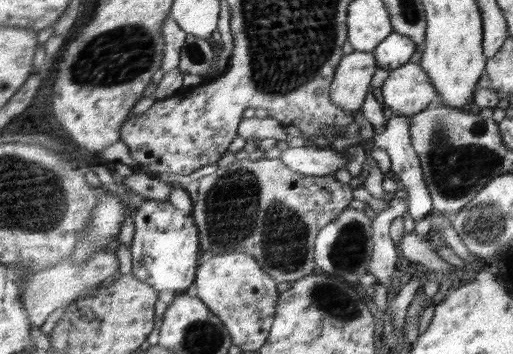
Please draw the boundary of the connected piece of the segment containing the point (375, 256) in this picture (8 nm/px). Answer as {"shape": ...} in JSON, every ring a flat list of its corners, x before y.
{"shape":[[394,197,388,209,376,214,371,221,372,233,372,255,368,262,368,273,373,275,375,281,389,286,391,277,397,271,398,252,390,236,389,228,397,217,401,217,408,210,408,203,404,198]]}

